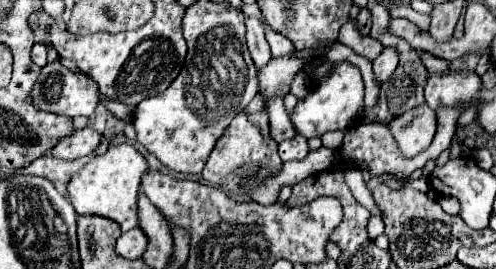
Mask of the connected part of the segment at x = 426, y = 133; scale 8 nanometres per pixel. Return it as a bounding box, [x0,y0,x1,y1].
[389,106,437,158]

